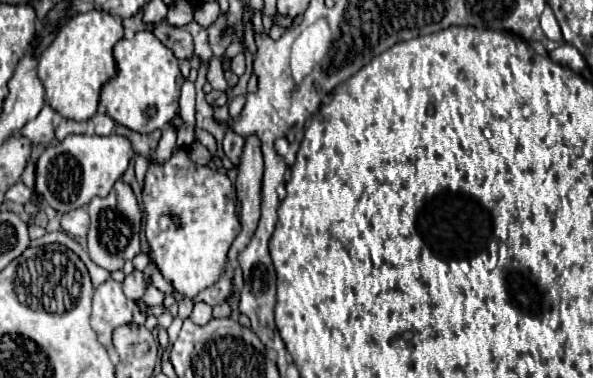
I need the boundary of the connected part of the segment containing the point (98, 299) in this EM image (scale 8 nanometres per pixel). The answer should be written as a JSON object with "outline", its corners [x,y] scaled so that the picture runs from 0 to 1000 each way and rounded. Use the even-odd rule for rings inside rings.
{"outline":[[[192,738],[172,749],[159,770],[155,870],[162,876],[165,902],[185,934],[189,934],[189,876],[223,849],[223,812],[226,812],[226,796],[219,796],[206,775],[206,749],[196,749]]]}

